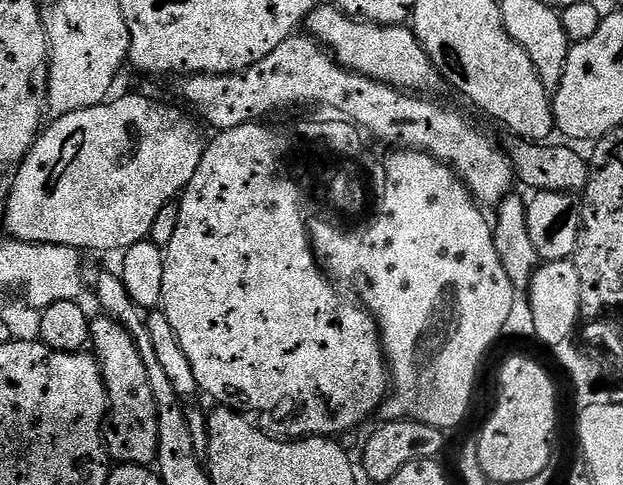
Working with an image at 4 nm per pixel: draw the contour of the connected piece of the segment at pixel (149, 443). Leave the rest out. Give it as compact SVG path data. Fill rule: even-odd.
M103 315L97 318L90 325L90 349L100 365L108 396L108 415L102 430L104 447L113 462L151 466L158 451L158 411L146 363L142 363L142 355L124 325Z

